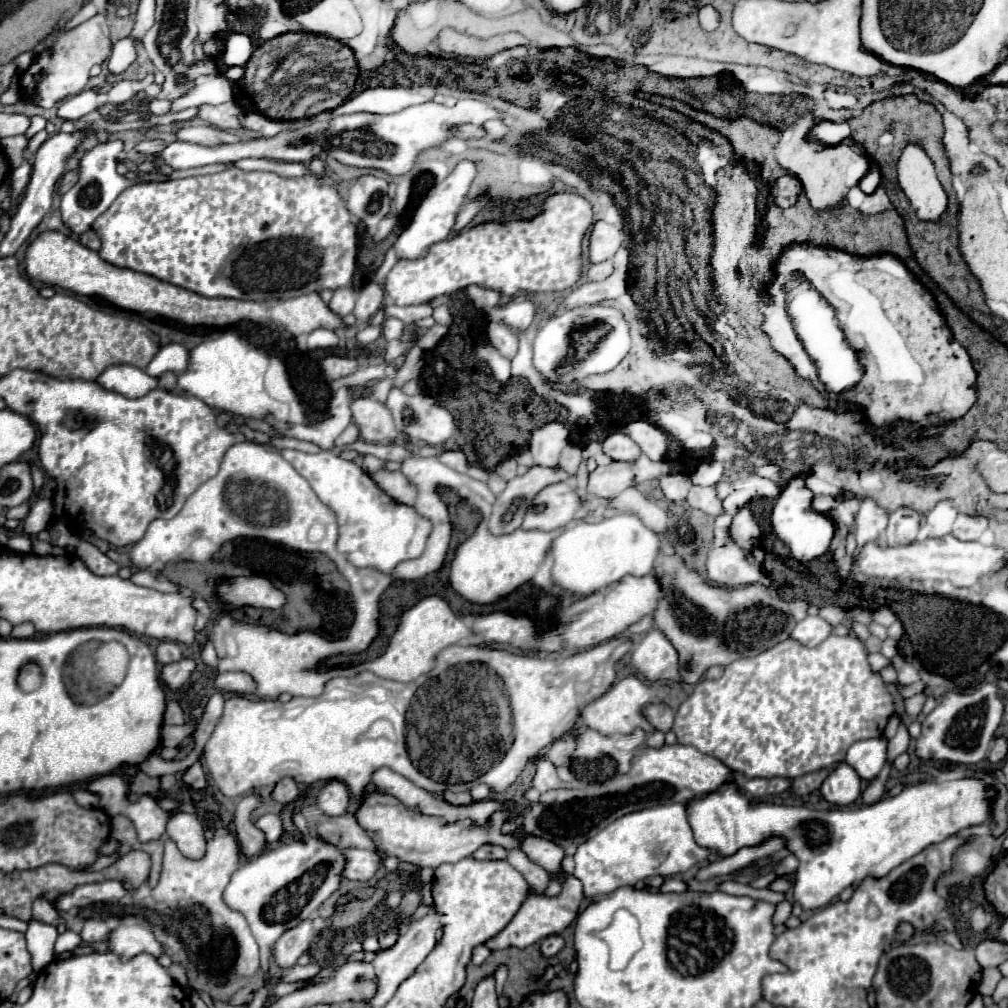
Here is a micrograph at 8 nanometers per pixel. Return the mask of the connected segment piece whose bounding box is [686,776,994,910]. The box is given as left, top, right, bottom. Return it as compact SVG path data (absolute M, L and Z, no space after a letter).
M960 778L960 780L952 780L952 782L942 782L942 784L934 784L934 782L922 781L920 784L914 784L914 786L908 786L899 784L888 791L888 795L892 798L886 798L886 800L880 800L876 804L870 804L870 806L860 806L856 810L852 808L846 808L846 810L810 810L808 806L778 806L778 804L772 804L772 802L766 802L766 800L754 800L750 798L744 790L740 790L740 786L736 782L724 782L722 786L718 786L714 792L708 792L706 796L700 796L696 800L690 800L686 804L686 812L688 812L688 820L690 820L690 826L692 826L692 832L694 832L694 840L698 846L702 848L708 848L710 852L716 852L720 858L728 858L732 854L736 854L740 848L744 846L760 846L762 842L766 842L768 838L774 838L774 836L780 836L784 838L786 842L786 848L798 858L798 868L796 868L796 874L794 874L794 888L792 888L792 894L794 894L794 900L802 906L802 910L816 910L816 908L822 908L826 904L830 904L844 888L852 886L854 882L862 882L864 878L872 876L872 878L882 878L886 876L892 868L900 866L904 860L916 856L918 852L922 852L924 848L928 848L930 844L938 844L950 836L954 836L956 832L960 832L962 828L966 826L974 826L974 824L982 824L986 822L986 806L990 806L990 798L994 798L994 788L986 782L982 782L980 778Z

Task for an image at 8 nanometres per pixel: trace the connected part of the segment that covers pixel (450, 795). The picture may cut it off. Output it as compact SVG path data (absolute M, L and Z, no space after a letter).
M444 792L444 800L454 806L466 806L472 802L470 792Z

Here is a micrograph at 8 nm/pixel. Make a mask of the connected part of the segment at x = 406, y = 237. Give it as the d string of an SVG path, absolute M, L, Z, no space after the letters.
M464 160L464 162L460 162L454 168L454 172L444 182L433 186L426 193L426 196L422 199L422 204L414 212L412 222L408 224L408 228L398 236L398 240L392 246L392 252L394 252L396 260L422 258L432 244L436 244L440 240L446 240L452 234L452 226L454 226L454 220L456 220L456 214L460 212L460 206L466 200L466 194L468 194L468 188L470 188L472 180L474 180L474 174L476 174L474 162Z

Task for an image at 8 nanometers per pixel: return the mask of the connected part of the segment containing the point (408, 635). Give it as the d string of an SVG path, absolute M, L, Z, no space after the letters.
M428 596L428 598L422 598L420 602L416 602L412 608L408 608L402 614L400 624L398 624L396 632L390 636L390 642L382 656L378 656L372 662L364 662L364 664L346 668L344 672L358 674L362 670L370 670L374 674L380 674L380 678L410 682L410 680L416 680L418 676L426 674L434 666L434 658L444 648L448 648L468 636L474 636L474 632L460 618L456 618L456 614L450 610L448 602L442 600L440 596Z

